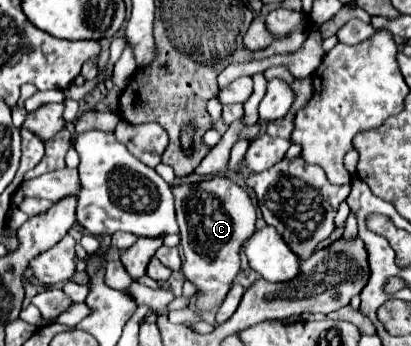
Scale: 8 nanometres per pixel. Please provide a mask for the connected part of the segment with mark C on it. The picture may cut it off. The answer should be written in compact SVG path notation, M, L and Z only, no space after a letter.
M214 176L196 184L178 184L172 186L172 194L176 200L176 218L184 248L182 272L200 290L198 308L202 312L212 310L224 300L240 270L240 248L254 232L256 210L248 192L228 176Z

